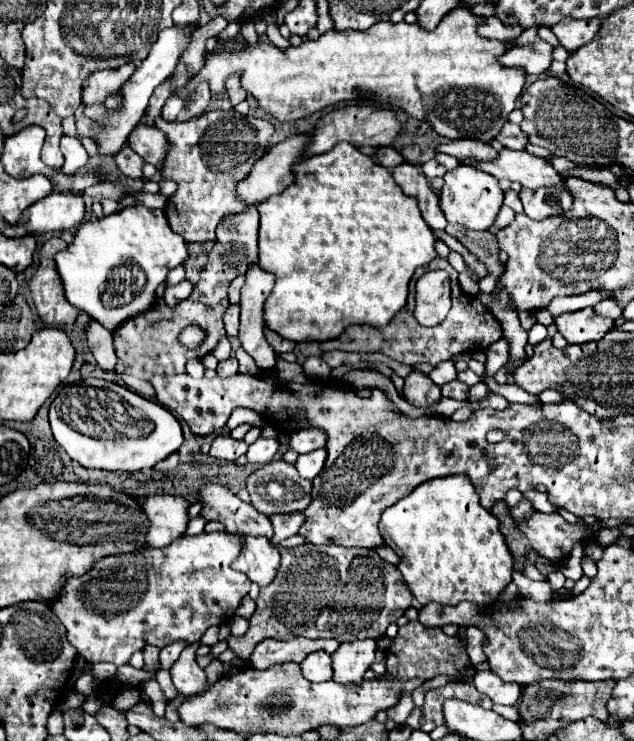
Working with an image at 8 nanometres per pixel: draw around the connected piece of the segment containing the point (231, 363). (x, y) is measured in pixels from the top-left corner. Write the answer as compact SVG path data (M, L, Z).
M230 357L230 359L226 359L226 361L220 361L218 367L216 367L216 373L218 373L218 377L221 378L236 375L236 373L238 373L238 359L236 359L236 357Z

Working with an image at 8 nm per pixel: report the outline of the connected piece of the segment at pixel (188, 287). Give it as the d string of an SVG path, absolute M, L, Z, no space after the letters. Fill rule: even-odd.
M184 279L180 285L174 285L174 287L168 287L168 289L166 289L164 301L166 301L166 305L168 305L170 309L174 309L180 301L188 299L190 293L192 293L192 283Z

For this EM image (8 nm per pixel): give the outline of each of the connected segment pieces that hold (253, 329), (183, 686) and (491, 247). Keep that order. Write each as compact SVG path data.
M258 263L246 271L246 283L240 299L240 343L244 351L258 363L260 369L276 365L276 353L264 337L264 301L274 287L274 275L264 271Z
M198 643L184 649L182 655L178 657L178 661L170 669L170 675L172 675L176 689L184 695L196 695L196 693L206 691L210 687L206 683L206 673L196 663L196 655L194 655L196 647L198 647Z
M448 223L446 233L456 237L478 261L486 265L486 277L480 281L480 291L490 291L496 285L496 279L502 275L504 265L498 259L498 241L490 231L470 231L466 227L458 227L456 223Z

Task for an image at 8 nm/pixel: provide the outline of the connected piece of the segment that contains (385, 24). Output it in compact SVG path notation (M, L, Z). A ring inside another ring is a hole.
M456 7L432 31L422 29L418 23L380 21L366 31L326 31L320 35L320 39L306 39L300 47L288 47L286 51L266 41L246 43L244 39L236 39L224 45L220 51L206 53L204 67L192 75L186 85L176 87L174 95L188 103L196 87L200 83L208 83L210 93L218 97L228 91L226 79L232 73L240 73L242 89L250 93L268 115L282 123L302 119L326 109L328 105L348 103L354 99L354 103L378 103L404 109L408 115L428 121L436 133L446 135L448 139L470 137L488 143L502 129L508 113L516 109L516 99L522 91L526 73L520 69L504 69L496 61L496 57L502 55L508 45L480 37L476 33L478 23L480 17L472 15L470 9Z

